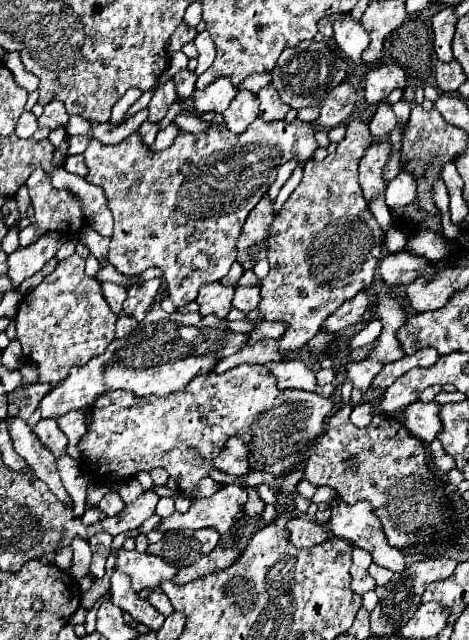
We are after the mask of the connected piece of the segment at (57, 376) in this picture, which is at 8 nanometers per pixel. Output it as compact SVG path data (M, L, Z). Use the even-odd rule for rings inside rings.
M70 255L64 261L58 261L56 269L36 287L32 289L20 303L18 315L16 315L16 331L18 331L18 341L22 343L22 353L28 363L34 363L40 373L40 383L50 383L58 385L62 383L70 367L74 365L86 365L92 357L102 355L110 341L114 339L114 323L116 315L110 311L100 283L84 273L84 259L80 255Z

